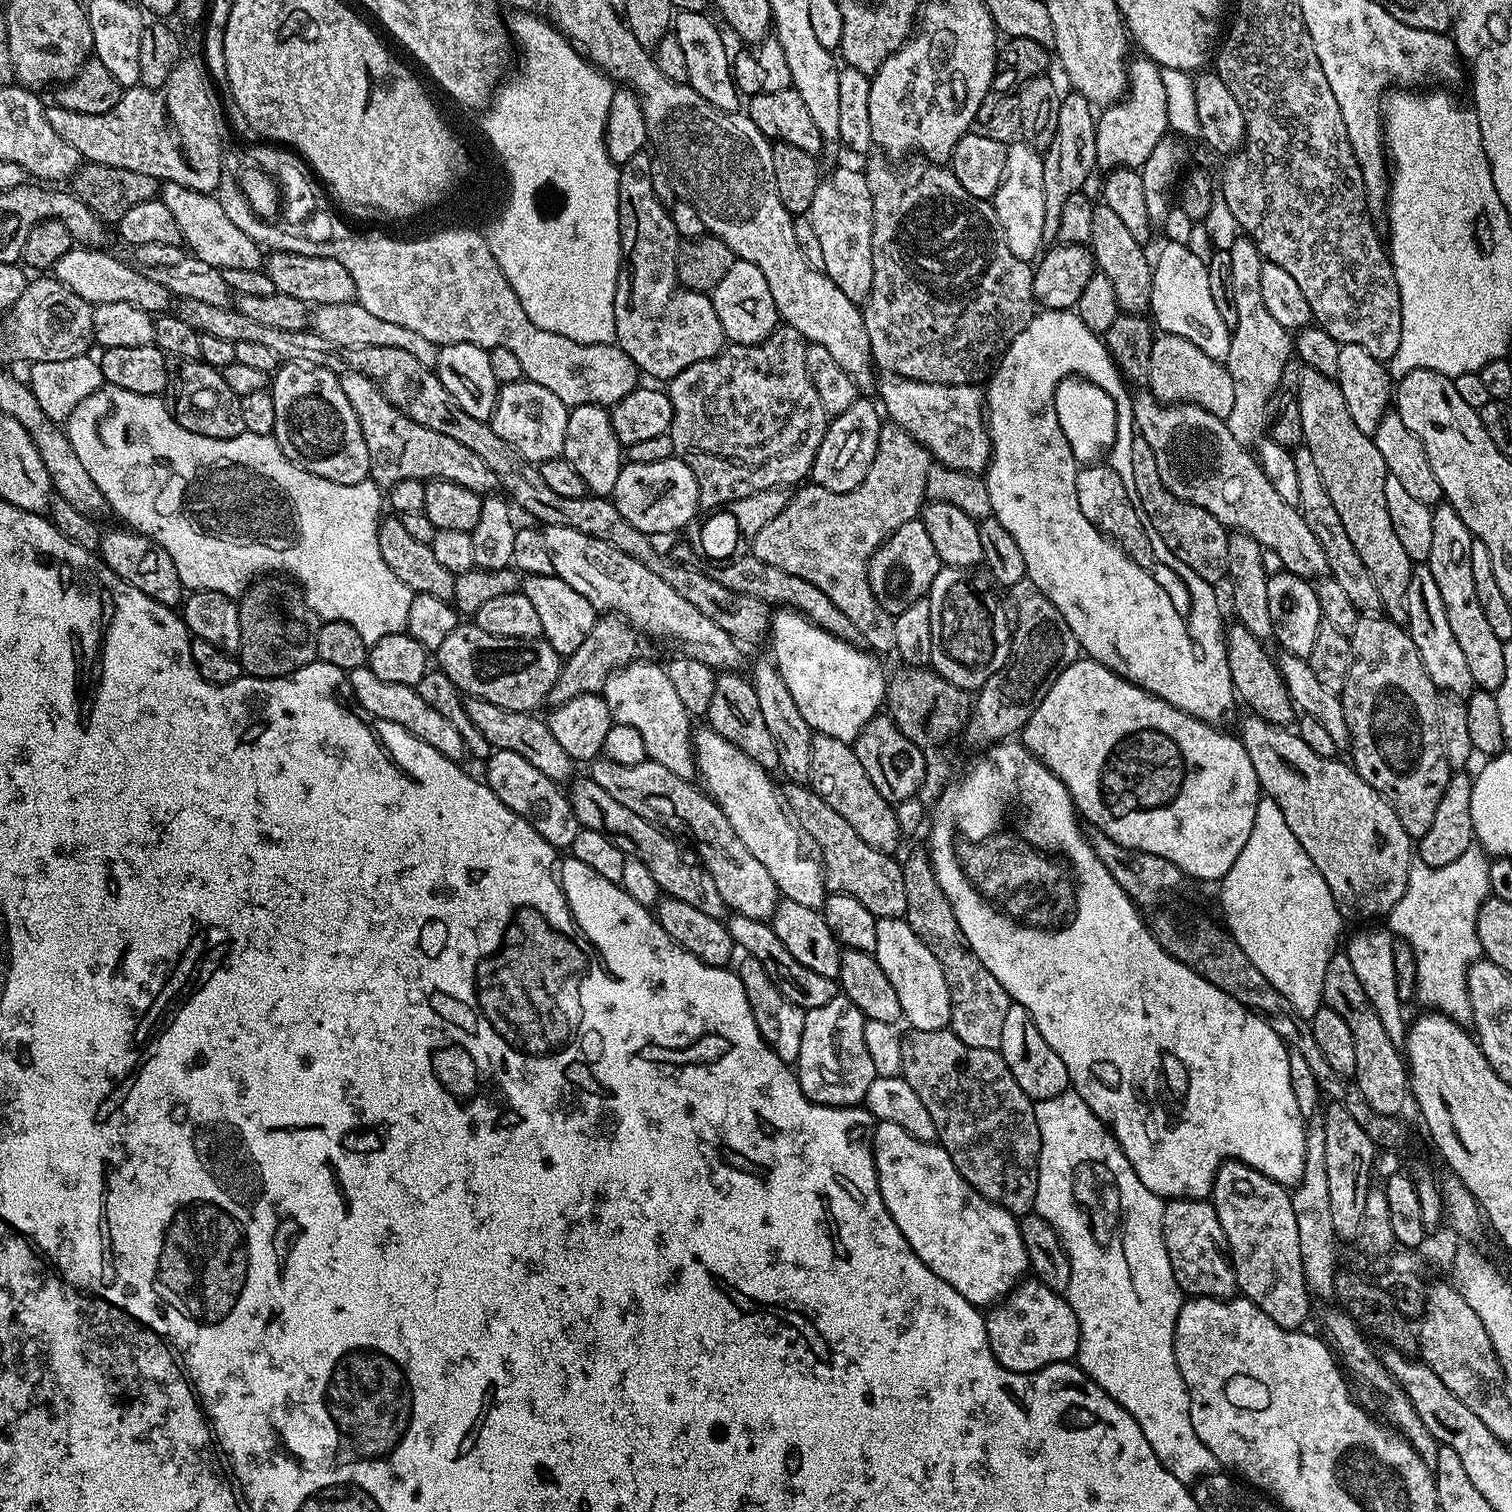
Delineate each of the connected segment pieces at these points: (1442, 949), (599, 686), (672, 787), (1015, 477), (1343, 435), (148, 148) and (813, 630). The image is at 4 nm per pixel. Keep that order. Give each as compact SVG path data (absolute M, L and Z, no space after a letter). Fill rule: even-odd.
M1473 842L1470 850L1466 850L1462 858L1458 858L1458 862L1450 862L1450 866L1431 868L1419 862L1413 863L1402 898L1398 898L1396 905L1386 915L1387 929L1394 937L1410 942L1410 950L1414 950L1414 958L1418 962L1415 999L1417 1001L1420 999L1425 1009L1443 1012L1445 1016L1462 1025L1467 1025L1472 1018L1468 969L1482 956L1476 923L1478 910L1489 895L1490 857L1479 844Z
M615 614L601 615L597 619L596 625L590 630L586 642L582 642L582 646L578 646L578 650L574 650L574 654L563 661L560 677L558 682L554 682L547 703L555 706L570 702L570 698L574 698L578 694L603 693L608 677L624 665L641 659L648 648L647 643L649 644L649 641L637 632L627 620Z
M597 758L591 761L590 768L592 780L598 782L606 794L622 802L626 810L634 810L634 814L665 830L689 828L692 831L692 840L700 855L697 856L699 863L703 864L710 878L714 878L714 886L718 886L718 894L722 894L725 909L738 916L771 921L782 899L774 878L770 878L766 866L742 846L742 838L734 834L726 814L711 796L699 787L696 789L692 780L683 780L678 774L666 770L666 766L649 759L638 762L638 766L622 766L618 762Z
M1040 310L1035 317L1010 342L1010 346L1004 355L1000 357L995 365L994 371L987 377L986 385L986 423L988 434L992 438L992 459L989 460L986 469L986 479L990 490L990 506L992 515L1006 530L1010 530L1010 535L1014 537L1014 542L1022 549L1022 558L1026 562L1026 579L1034 582L1050 602L1066 618L1066 626L1074 630L1074 638L1078 638L1083 655L1090 660L1097 660L1102 666L1106 666L1114 674L1126 678L1131 684L1136 684L1142 690L1170 702L1183 712L1189 712L1194 718L1209 722L1220 722L1220 719L1232 708L1232 703L1237 703L1238 697L1232 686L1230 678L1230 666L1228 665L1228 655L1226 654L1226 620L1220 617L1220 604L1216 601L1217 589L1213 585L1207 584L1186 562L1178 562L1174 554L1158 538L1158 530L1146 518L1146 510L1142 510L1142 502L1138 498L1138 490L1134 486L1134 462L1132 461L1132 437L1134 435L1134 421L1130 407L1130 392L1127 387L1120 388L1121 381L1118 379L1118 372L1115 367L1110 366L1108 349L1102 343L1101 337L1094 334L1082 322L1082 318L1077 316L1072 310ZM1068 377L1083 377L1093 383L1094 386L1101 387L1113 399L1117 412L1117 430L1114 434L1113 444L1104 453L1103 457L1088 463L1080 463L1071 452L1070 443L1066 440L1066 435L1059 426L1058 414L1055 413L1055 390L1059 383Z
M1301 367L1299 371L1294 387L1302 418L1303 447L1310 450L1310 455L1318 466L1318 474L1322 474L1326 482L1330 502L1334 502L1334 510L1338 510L1338 518L1342 518L1342 526L1346 526L1346 534L1350 534L1354 550L1358 550L1366 570L1370 570L1370 578L1374 578L1374 586L1378 586L1383 615L1395 624L1407 625L1408 591L1414 562L1406 554L1398 534L1394 534L1394 522L1390 522L1390 510L1386 510L1386 478L1390 475L1386 462L1382 462L1382 453L1378 451L1371 435L1354 426L1354 418L1350 418L1350 410L1346 410L1346 398L1342 398L1342 390L1335 379L1316 368Z
M164 84L158 90L137 86L121 91L118 106L114 106L114 110L106 110L106 114L82 114L59 106L49 107L47 113L54 134L66 138L66 142L70 142L70 146L74 146L74 150L78 150L85 161L138 170L138 174L156 172L153 178L158 182L162 182L166 176L172 176L170 182L188 180L188 184L192 184L192 172L180 164L180 156L176 156L176 144L172 144L172 136L168 136L168 120L172 113L168 110L168 87Z
M776 610L771 613L771 640L771 659L780 672L782 682L786 682L786 690L790 690L802 718L806 718L813 733L855 741L856 735L878 715L886 700L886 675L884 676L879 662L876 661L879 659L871 651L830 634L825 628L818 627L800 613L791 610Z

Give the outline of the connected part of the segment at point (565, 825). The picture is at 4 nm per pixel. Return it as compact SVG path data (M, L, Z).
M495 749L488 757L486 767L488 788L494 790L494 794L498 794L498 798L507 808L514 810L514 814L526 818L526 822L530 822L530 826L534 826L534 830L538 830L538 834L542 834L542 838L550 842L550 846L561 850L571 849L581 826L565 789L557 781L546 778L542 770L530 766L530 762L526 762L522 754L514 754L514 750Z

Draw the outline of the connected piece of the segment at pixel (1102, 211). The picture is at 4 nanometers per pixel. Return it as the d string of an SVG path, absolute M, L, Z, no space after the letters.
M1102 202L1096 204L1090 251L1095 267L1104 272L1110 282L1114 282L1114 294L1118 294L1118 306L1124 314L1144 314L1149 311L1153 261L1150 256L1148 260L1144 247L1145 245L1136 240L1134 234L1130 234L1130 229L1118 219L1118 214L1110 210L1110 206Z

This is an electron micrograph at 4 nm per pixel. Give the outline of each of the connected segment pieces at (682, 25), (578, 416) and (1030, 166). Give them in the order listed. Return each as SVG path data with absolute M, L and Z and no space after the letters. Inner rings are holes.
M701 12L677 13L673 19L672 34L678 38L685 52L688 83L691 87L716 108L734 112L741 107L742 98L733 82L730 52L727 52L719 30L707 16Z
M583 404L569 411L563 459L578 470L585 489L591 495L611 497L622 467L622 445L614 434L611 411L605 405Z
M1023 142L1009 143L1006 170L994 197L1006 246L1010 246L1010 251L1016 257L1029 262L1035 261L1041 255L1046 244L1042 238L1042 221L1046 218L1046 201L1042 198L1043 169L1044 158L1037 149Z

